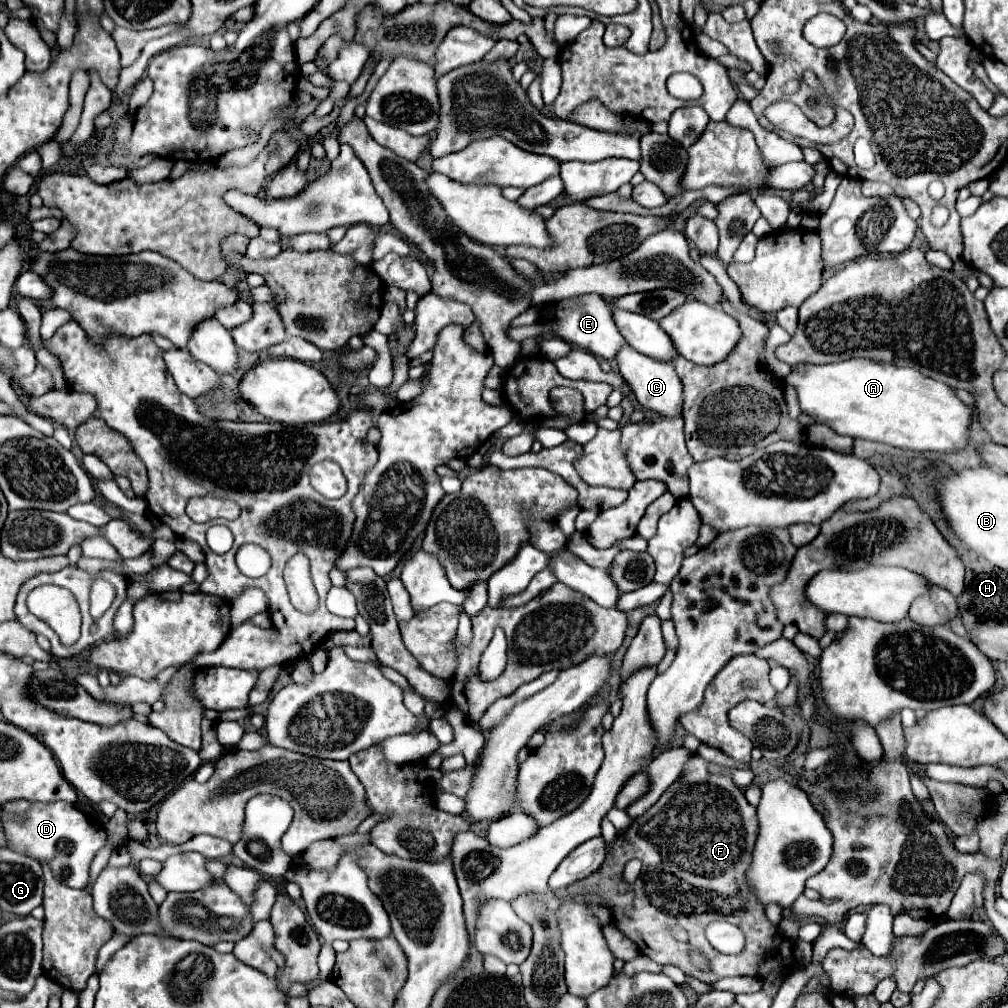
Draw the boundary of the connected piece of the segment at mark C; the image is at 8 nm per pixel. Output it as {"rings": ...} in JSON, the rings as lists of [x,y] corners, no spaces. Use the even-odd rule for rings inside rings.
{"rings":[[[630,346],[620,350],[616,362],[618,362],[622,378],[630,384],[636,400],[644,408],[648,408],[648,410],[652,410],[652,412],[656,412],[660,416],[668,416],[668,418],[682,412],[682,404],[684,404],[684,400],[682,400],[682,382],[678,380],[678,374],[676,374],[672,364],[650,360],[648,356],[636,352]]]}

